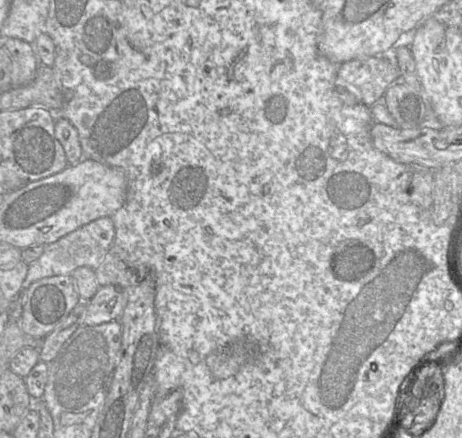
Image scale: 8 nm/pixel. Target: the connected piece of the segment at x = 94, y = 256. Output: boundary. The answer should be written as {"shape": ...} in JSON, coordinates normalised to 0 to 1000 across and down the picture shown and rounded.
{"shape":[[[221,495],[141,537],[117,555],[102,557],[91,582],[61,603],[61,621],[48,648],[48,662],[56,662],[67,648],[93,635],[154,628],[171,610],[206,616],[227,591],[247,557],[247,546],[249,516],[242,498]]]}

